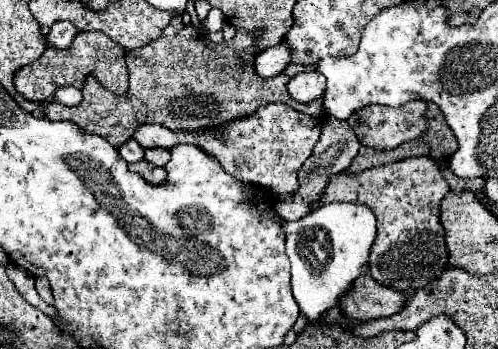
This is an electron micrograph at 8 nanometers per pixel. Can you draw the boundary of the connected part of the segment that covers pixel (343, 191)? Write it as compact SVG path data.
M416 156L416 158L406 158L406 160L400 160L394 164L376 166L366 172L360 172L360 174L346 176L344 172L340 172L338 176L332 176L326 192L322 194L320 202L314 208L318 208L320 204L326 204L326 202L358 202L358 204L370 206L378 220L378 236L376 236L376 242L372 246L372 254L370 254L370 274L374 280L378 280L380 284L384 284L388 288L394 288L404 294L412 294L418 288L426 286L430 280L434 280L444 270L444 266L448 266L444 230L442 230L442 224L438 218L440 200L446 196L448 190L450 188L440 170L440 162L430 156Z

